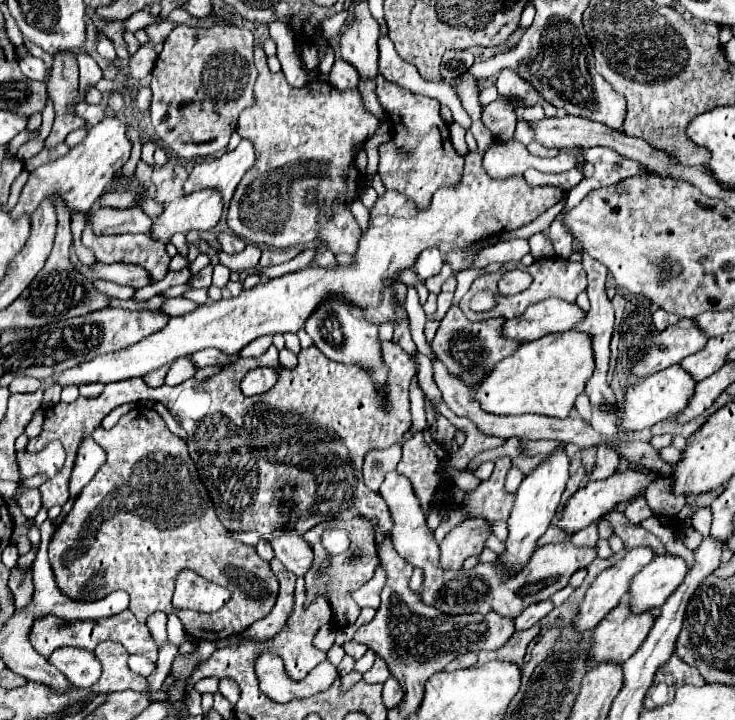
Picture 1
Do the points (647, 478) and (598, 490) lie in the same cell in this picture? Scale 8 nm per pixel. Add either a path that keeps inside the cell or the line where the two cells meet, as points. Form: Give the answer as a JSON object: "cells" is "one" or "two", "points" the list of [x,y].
{"cells":"one","points":[[621,479]]}

